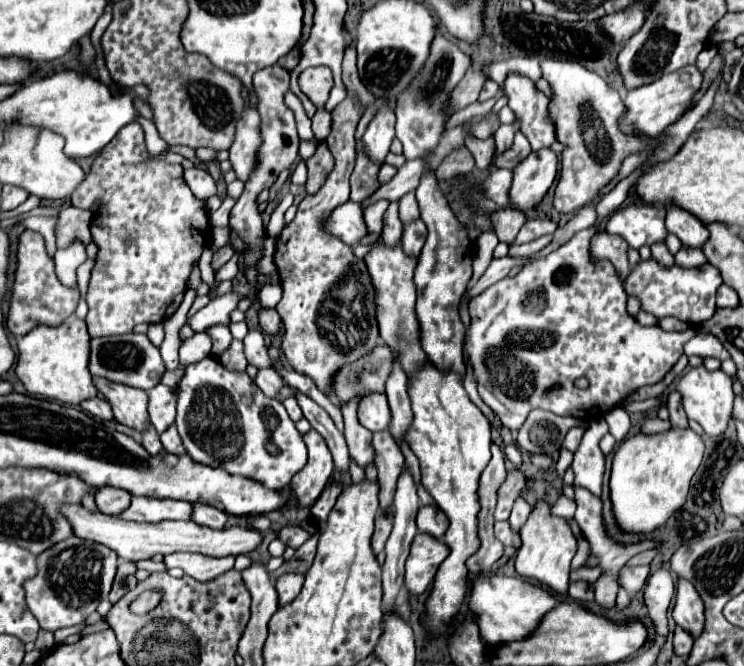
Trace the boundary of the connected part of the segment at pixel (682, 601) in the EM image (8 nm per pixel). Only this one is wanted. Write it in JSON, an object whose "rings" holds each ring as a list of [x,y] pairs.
{"rings":[[[678,578],[676,582],[676,604],[672,616],[676,624],[688,630],[694,638],[700,636],[704,628],[704,602],[696,588],[684,578]]]}

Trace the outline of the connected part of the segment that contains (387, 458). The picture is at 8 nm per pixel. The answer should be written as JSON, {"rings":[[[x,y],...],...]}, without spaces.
{"rings":[[[374,432],[372,446],[376,448],[374,464],[378,468],[378,484],[380,484],[380,512],[392,512],[392,498],[396,492],[398,476],[402,474],[404,456],[396,446],[390,432]]]}

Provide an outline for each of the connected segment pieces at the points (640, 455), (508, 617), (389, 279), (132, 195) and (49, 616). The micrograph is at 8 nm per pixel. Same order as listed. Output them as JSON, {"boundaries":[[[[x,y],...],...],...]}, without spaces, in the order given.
{"boundaries":[[[[670,428],[666,432],[650,434],[650,436],[638,432],[636,436],[630,436],[624,442],[620,442],[620,446],[614,452],[612,476],[610,476],[610,500],[620,528],[626,532],[648,534],[658,526],[662,526],[674,512],[678,512],[686,502],[690,480],[702,462],[702,454],[704,454],[702,436],[698,436],[690,428]]],[[[480,574],[472,580],[470,596],[468,596],[468,612],[474,614],[480,636],[496,646],[504,642],[514,642],[526,638],[532,630],[536,630],[540,618],[556,606],[556,600],[550,592],[540,586],[526,584],[518,576],[498,576],[498,574]]],[[[378,238],[376,248],[366,254],[364,262],[368,266],[368,272],[370,272],[374,288],[376,288],[376,302],[378,302],[376,318],[378,318],[378,326],[380,326],[380,336],[398,354],[400,364],[406,370],[406,374],[412,374],[414,362],[416,364],[428,362],[424,350],[420,346],[420,328],[418,328],[418,320],[416,320],[416,312],[414,312],[416,288],[414,288],[412,276],[414,276],[416,260],[408,258],[402,252],[402,244],[396,248],[386,248],[382,238]]],[[[138,122],[124,126],[116,138],[94,158],[86,180],[70,196],[74,208],[92,210],[98,202],[98,210],[92,216],[90,232],[92,242],[98,246],[96,262],[92,268],[92,278],[86,294],[88,302],[88,332],[96,336],[128,334],[136,324],[156,324],[168,320],[184,300],[186,280],[202,256],[202,250],[210,244],[210,220],[206,210],[206,200],[198,200],[182,178],[184,168],[180,164],[168,164],[164,160],[154,160],[146,150],[144,132]]],[[[72,536],[68,540],[54,544],[52,548],[44,550],[38,556],[38,574],[24,584],[28,608],[36,616],[40,628],[50,632],[80,624],[98,608],[100,600],[108,596],[114,574],[116,574],[116,552],[112,552],[102,544]]]]}

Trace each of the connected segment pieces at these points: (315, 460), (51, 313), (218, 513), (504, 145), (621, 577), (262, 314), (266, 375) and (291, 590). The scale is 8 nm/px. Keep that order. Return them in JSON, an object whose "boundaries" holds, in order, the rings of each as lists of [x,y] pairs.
{"boundaries":[[[[316,430],[304,434],[304,442],[308,446],[308,464],[290,482],[290,490],[298,502],[298,508],[310,508],[312,502],[316,502],[334,470],[332,454]]],[[[24,230],[18,244],[18,268],[16,268],[16,280],[8,312],[10,332],[14,336],[24,336],[38,324],[56,326],[74,312],[74,306],[78,306],[78,298],[80,298],[78,288],[62,286],[60,280],[56,278],[54,260],[46,254],[42,236],[32,230]]],[[[196,504],[194,506],[194,516],[192,520],[200,526],[208,526],[208,528],[224,528],[226,522],[228,522],[228,514],[224,514],[222,510],[214,508],[214,506],[208,506],[208,504]]],[[[502,124],[498,130],[496,130],[496,134],[494,134],[494,144],[496,144],[496,148],[494,148],[494,158],[496,158],[496,154],[502,154],[504,150],[508,150],[508,146],[512,146],[512,138],[514,138],[514,132],[518,130],[518,124],[512,124],[512,126],[506,126],[506,124]]],[[[624,566],[624,568],[618,572],[618,584],[620,584],[620,588],[624,588],[628,594],[636,594],[636,592],[642,590],[642,586],[646,584],[648,574],[650,574],[650,566],[636,566],[636,568]]],[[[260,308],[258,310],[258,322],[260,322],[260,328],[264,330],[264,334],[268,334],[268,336],[280,334],[282,320],[274,308]]],[[[266,368],[266,370],[258,370],[256,384],[268,398],[278,398],[278,392],[284,386],[284,380],[278,376],[274,368]]],[[[284,574],[276,580],[276,592],[278,592],[278,606],[286,606],[288,602],[292,602],[300,590],[302,590],[302,582],[304,576],[302,574]]]]}

